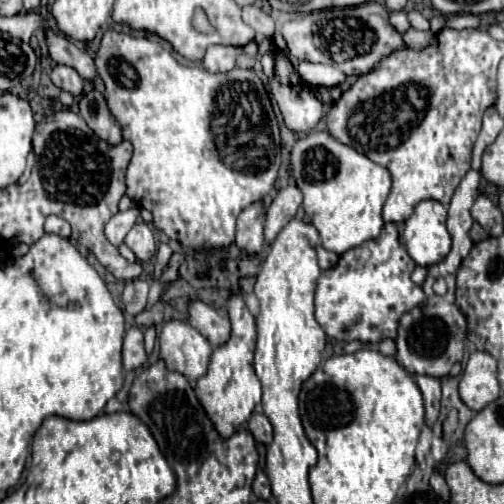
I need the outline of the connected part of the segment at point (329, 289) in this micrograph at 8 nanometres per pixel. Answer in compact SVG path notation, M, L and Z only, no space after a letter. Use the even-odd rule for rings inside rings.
M385 223L381 235L351 251L343 253L333 269L327 269L317 279L315 319L323 331L343 343L363 339L375 345L379 339L395 339L399 317L415 305L421 305L425 295L411 281L415 261L399 241L399 231L393 223Z

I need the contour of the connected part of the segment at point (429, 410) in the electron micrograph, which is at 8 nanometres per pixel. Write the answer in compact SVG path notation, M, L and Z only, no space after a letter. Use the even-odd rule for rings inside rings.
M411 375L417 387L421 389L425 401L425 421L433 425L439 415L439 401L441 401L441 379L429 375Z

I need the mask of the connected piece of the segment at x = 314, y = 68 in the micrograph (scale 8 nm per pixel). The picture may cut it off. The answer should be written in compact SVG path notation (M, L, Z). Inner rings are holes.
M299 63L297 73L301 75L305 87L309 85L319 85L319 87L333 87L345 81L345 75L337 67L327 67L321 63Z

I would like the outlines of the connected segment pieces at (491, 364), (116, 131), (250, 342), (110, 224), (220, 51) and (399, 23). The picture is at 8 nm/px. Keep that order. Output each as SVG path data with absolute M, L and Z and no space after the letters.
M473 351L459 381L459 395L473 411L481 411L487 403L495 401L499 397L497 359L485 351Z
M91 89L79 97L79 115L101 139L107 139L109 143L121 141L121 127L117 119L111 115L105 95L101 91Z
M233 295L229 297L229 317L231 317L231 339L223 345L223 347L217 347L211 355L211 363L209 363L209 369L203 377L199 377L197 381L197 387L195 387L195 395L199 399L199 403L203 405L207 417L211 419L211 423L215 425L217 433L221 435L221 439L229 439L241 425L247 423L247 419L251 417L253 409L257 403L261 403L261 383L259 383L259 377L255 375L255 369L253 369L253 353L255 353L255 319L253 315L249 313L249 309L245 307L245 301L239 297L239 295Z
M131 207L129 211L119 211L117 215L113 215L107 223L105 223L105 237L117 247L123 243L125 235L129 233L129 229L135 225L139 217L139 207Z
M211 45L203 57L203 67L209 73L227 73L237 67L237 49L225 45Z
M397 11L397 13L391 13L391 25L399 31L399 33L405 33L409 29L409 21L407 21L407 15L405 11Z

